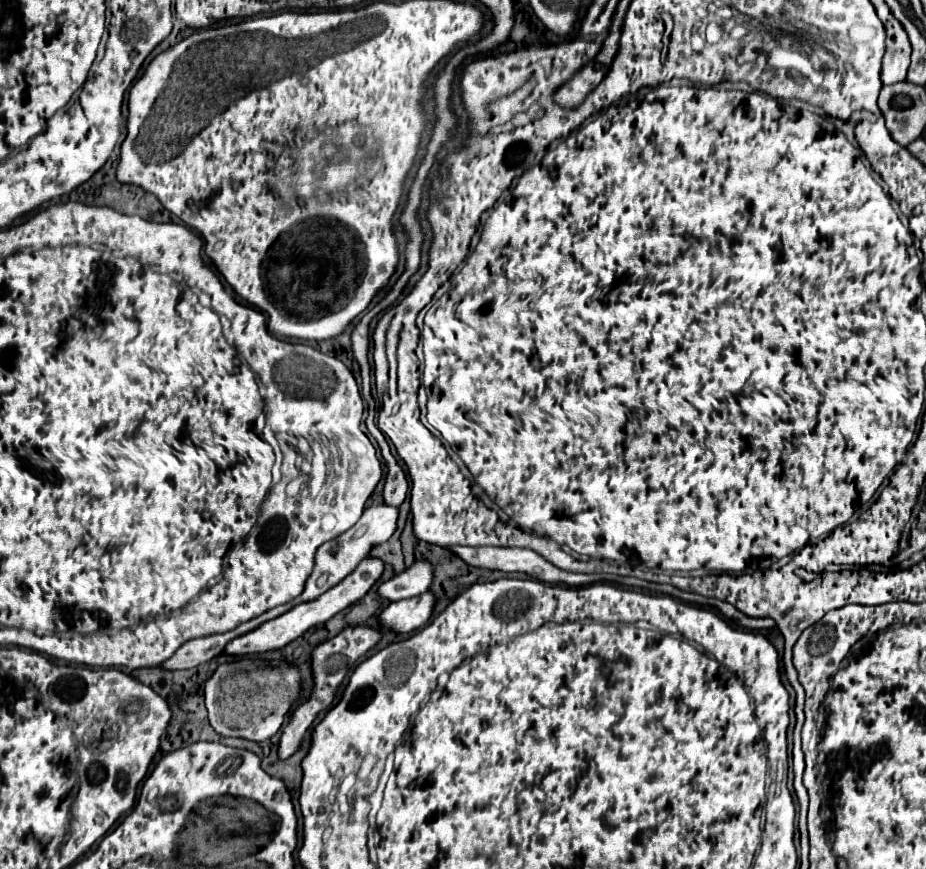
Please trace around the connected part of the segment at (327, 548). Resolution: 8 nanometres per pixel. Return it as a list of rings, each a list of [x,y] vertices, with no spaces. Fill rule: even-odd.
[[[390,505],[368,507],[362,513],[360,521],[352,529],[348,529],[346,533],[342,533],[334,541],[324,543],[316,553],[316,567],[314,567],[312,575],[308,577],[308,581],[306,581],[306,589],[300,597],[296,597],[296,603],[312,601],[312,599],[320,597],[324,591],[328,591],[330,587],[338,585],[348,573],[352,573],[358,567],[358,563],[362,559],[368,557],[368,553],[374,545],[380,545],[380,543],[384,543],[392,537],[392,533],[396,531],[396,519],[398,519],[398,509],[396,507],[390,507]]]

